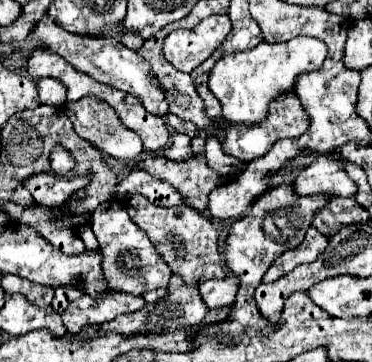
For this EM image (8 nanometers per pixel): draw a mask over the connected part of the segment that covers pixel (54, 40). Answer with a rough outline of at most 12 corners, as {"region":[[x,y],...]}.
{"region":[[50,16],[34,40],[76,70],[124,90],[150,114],[168,100],[150,64],[102,36],[78,36]]}

